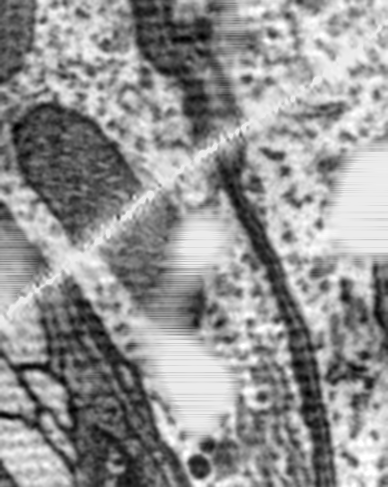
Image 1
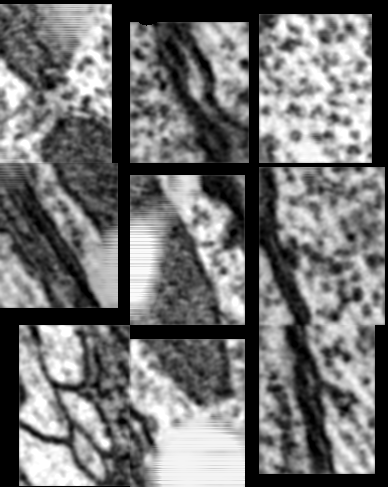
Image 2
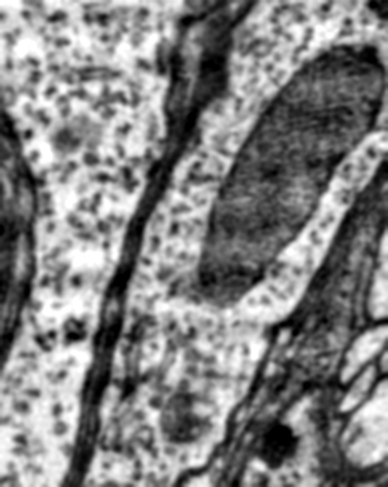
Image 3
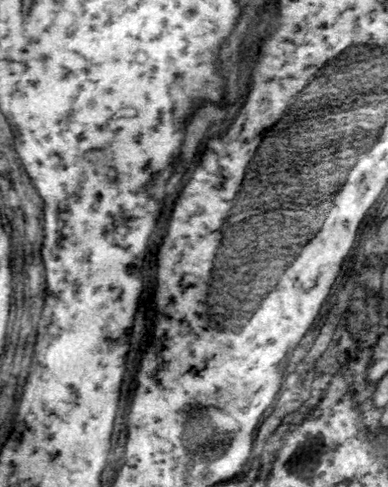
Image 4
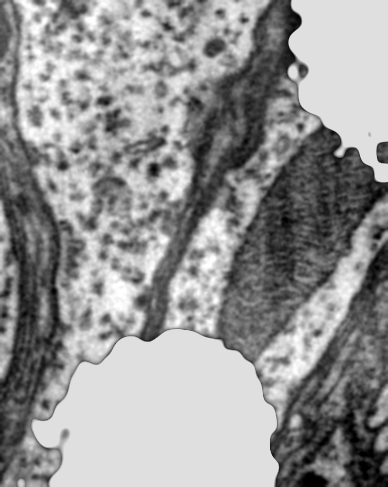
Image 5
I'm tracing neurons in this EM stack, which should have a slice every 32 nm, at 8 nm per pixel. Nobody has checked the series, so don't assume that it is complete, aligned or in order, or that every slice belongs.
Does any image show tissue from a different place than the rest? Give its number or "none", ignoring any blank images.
none

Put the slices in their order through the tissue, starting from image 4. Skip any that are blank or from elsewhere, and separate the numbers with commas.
4, 5, 2, 3, 1

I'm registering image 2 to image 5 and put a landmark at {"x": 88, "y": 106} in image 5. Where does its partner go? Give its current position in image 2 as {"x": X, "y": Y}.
{"x": 367, "y": 154}

